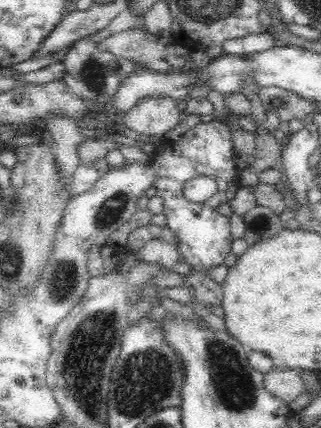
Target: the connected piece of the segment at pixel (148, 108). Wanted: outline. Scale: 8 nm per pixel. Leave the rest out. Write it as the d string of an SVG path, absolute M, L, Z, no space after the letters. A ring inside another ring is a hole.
M152 95L140 99L123 116L127 128L147 136L164 137L164 134L181 122L182 113L172 97Z

